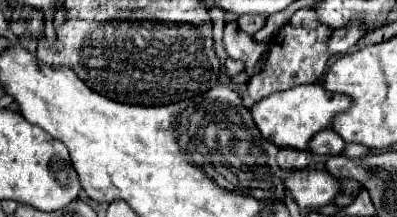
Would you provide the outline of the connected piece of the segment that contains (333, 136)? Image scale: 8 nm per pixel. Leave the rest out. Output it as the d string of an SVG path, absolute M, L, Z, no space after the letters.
M323 129L313 135L313 139L309 141L305 151L317 153L317 155L339 155L339 153L343 153L343 147L345 147L345 141L339 139L339 135L335 131Z

